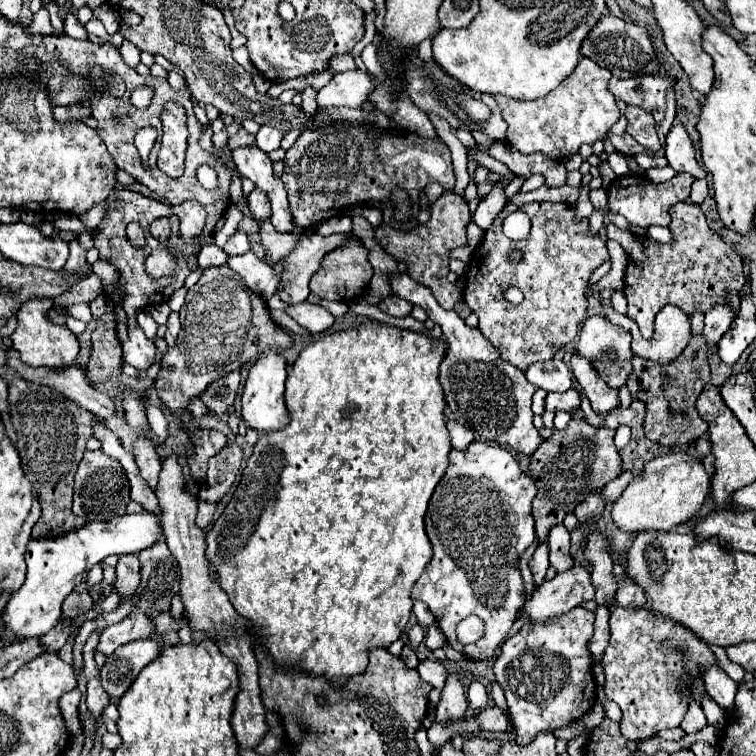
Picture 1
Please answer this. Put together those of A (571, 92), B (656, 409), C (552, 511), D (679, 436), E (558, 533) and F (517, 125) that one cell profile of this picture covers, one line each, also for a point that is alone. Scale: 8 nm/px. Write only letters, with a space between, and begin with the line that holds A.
A F
B D
C
E

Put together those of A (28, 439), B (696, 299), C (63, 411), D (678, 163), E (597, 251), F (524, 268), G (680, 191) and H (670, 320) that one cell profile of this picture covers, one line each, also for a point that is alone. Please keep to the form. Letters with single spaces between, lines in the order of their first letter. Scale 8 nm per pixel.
A C
B
D
E F
G
H

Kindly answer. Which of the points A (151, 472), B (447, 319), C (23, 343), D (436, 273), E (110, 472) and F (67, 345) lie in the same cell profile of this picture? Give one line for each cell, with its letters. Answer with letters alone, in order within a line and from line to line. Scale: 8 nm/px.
A
B
C F
D
E

